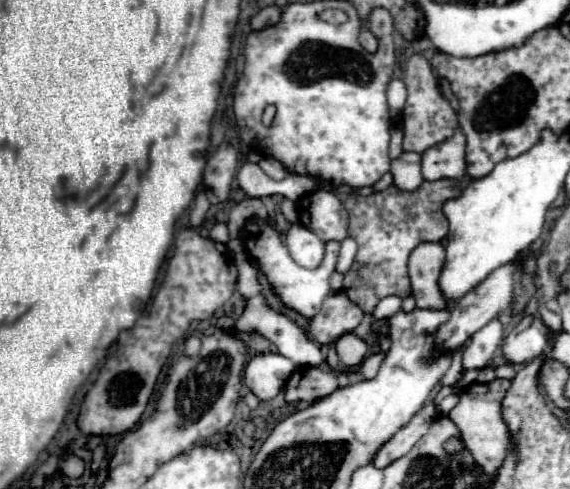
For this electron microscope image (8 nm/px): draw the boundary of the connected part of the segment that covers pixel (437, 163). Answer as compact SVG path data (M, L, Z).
M461 128L455 130L455 134L429 148L422 154L422 176L425 181L436 181L441 178L453 178L461 180L465 176L465 134Z

